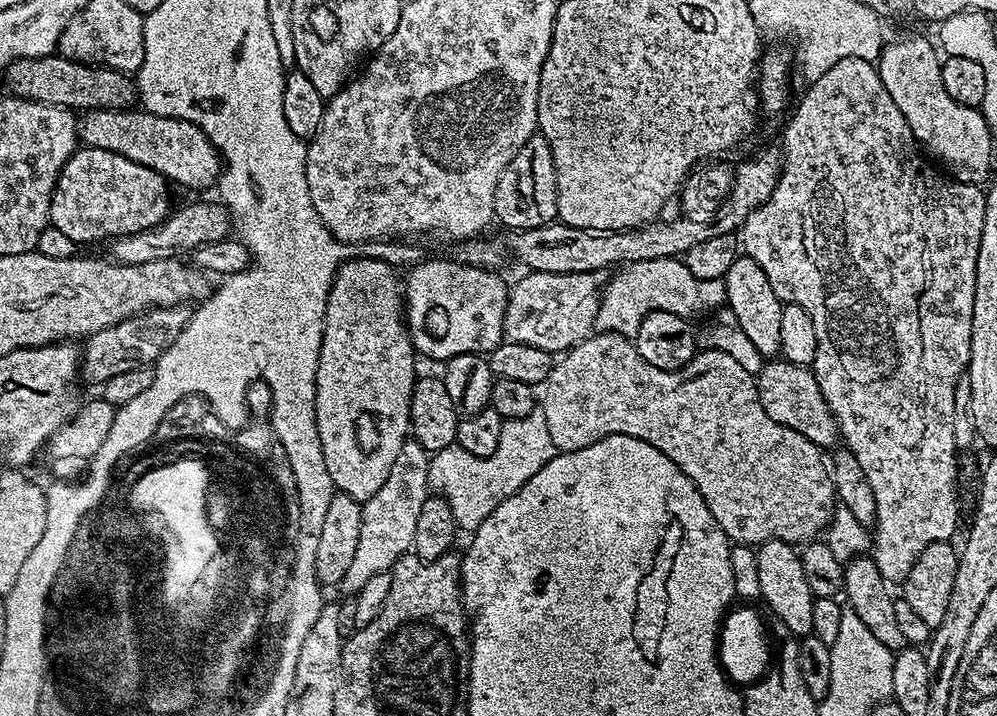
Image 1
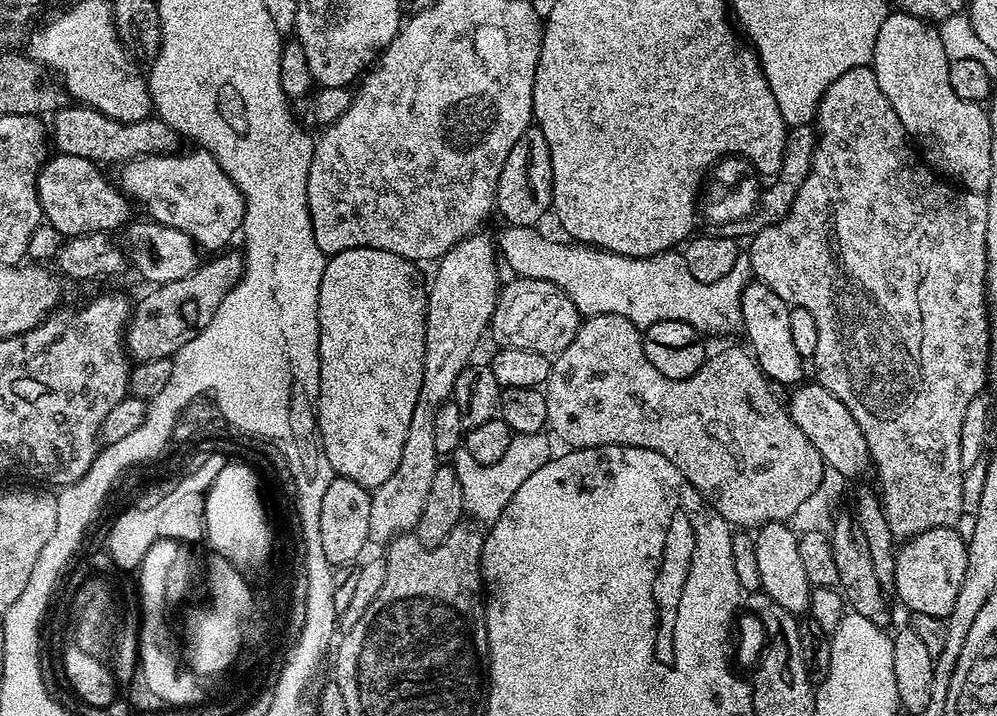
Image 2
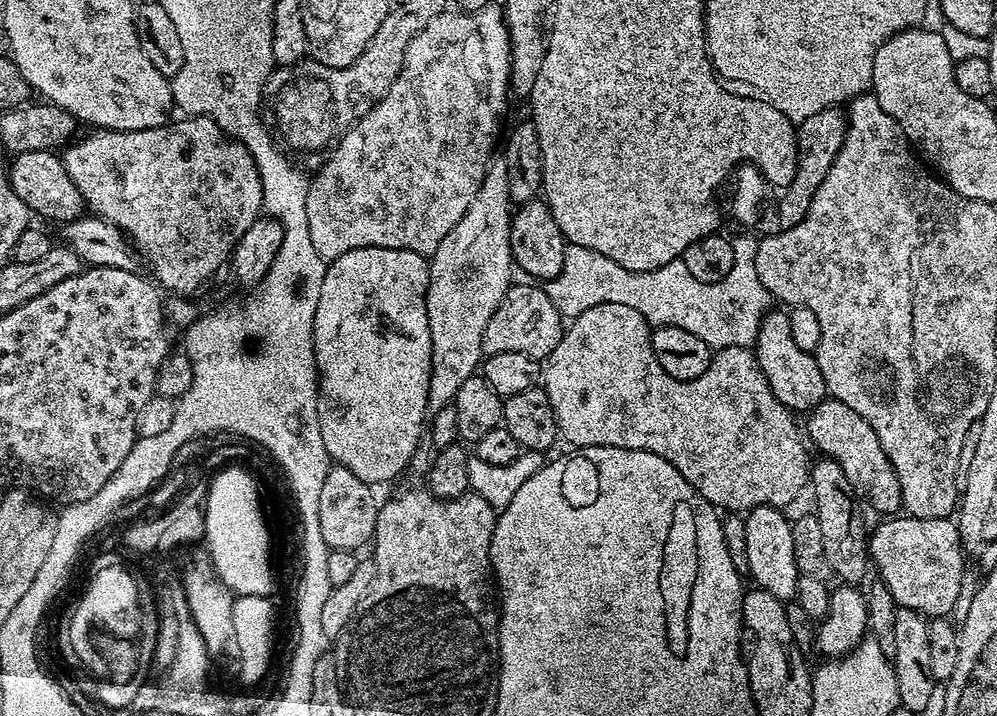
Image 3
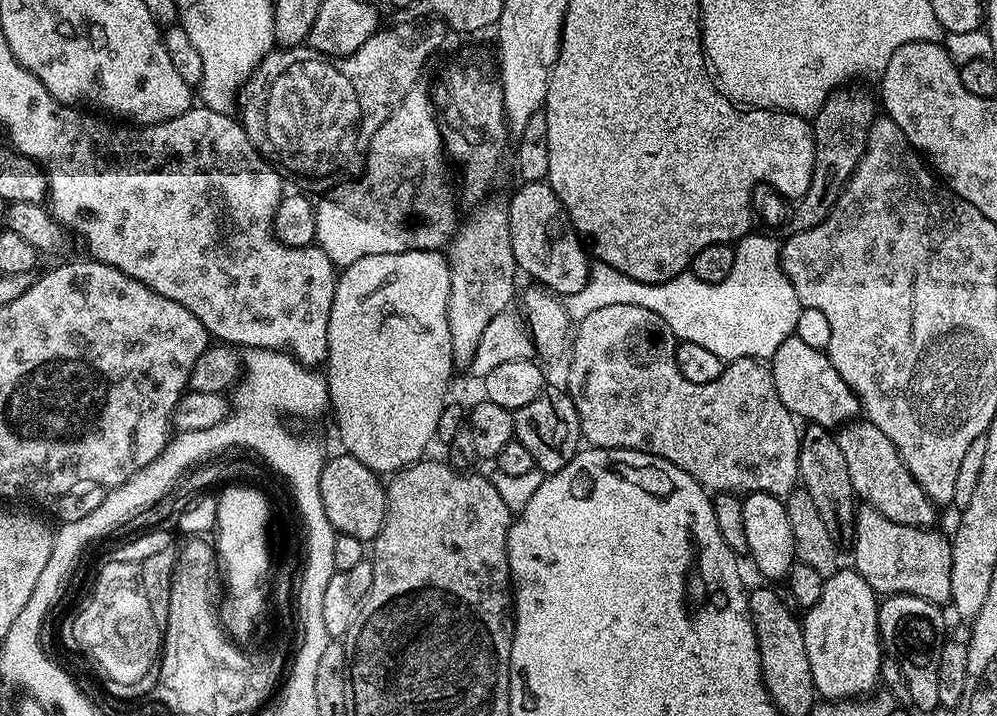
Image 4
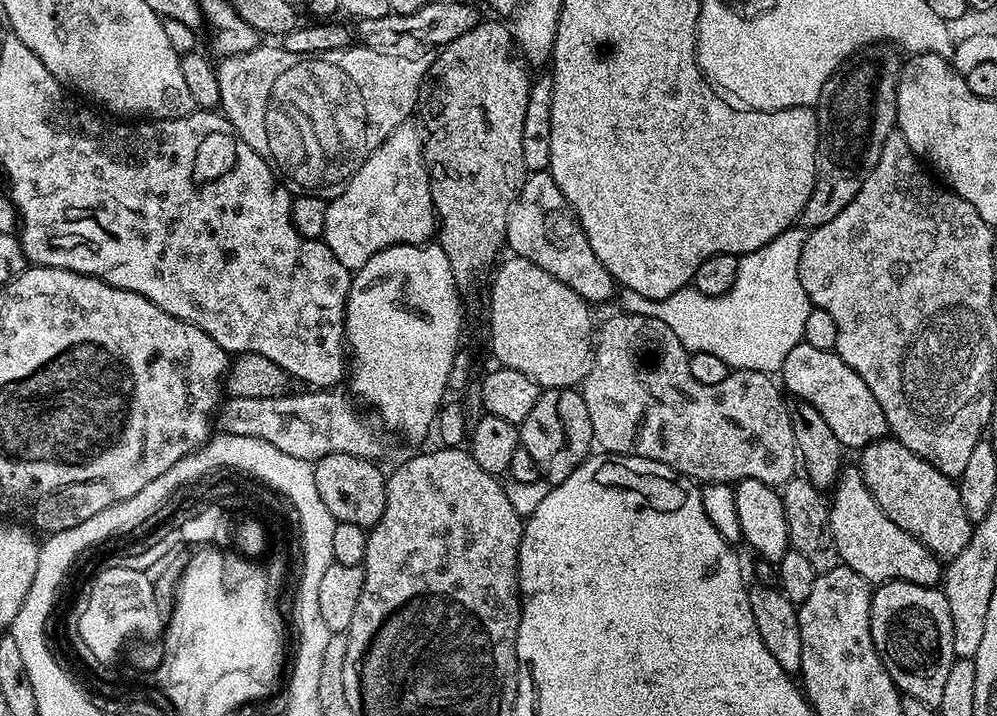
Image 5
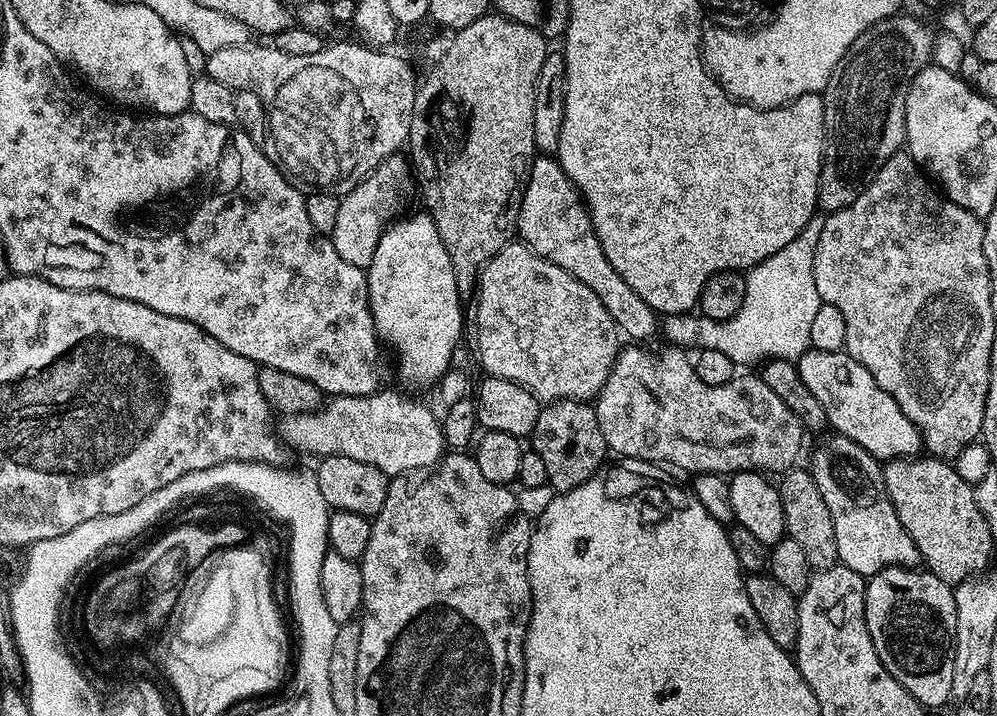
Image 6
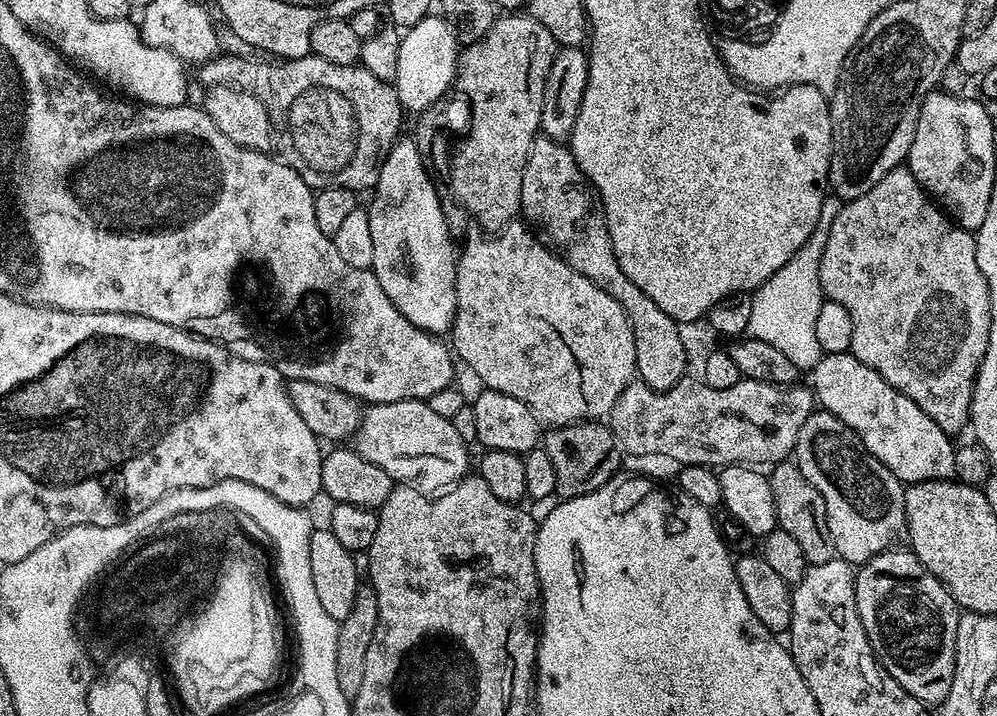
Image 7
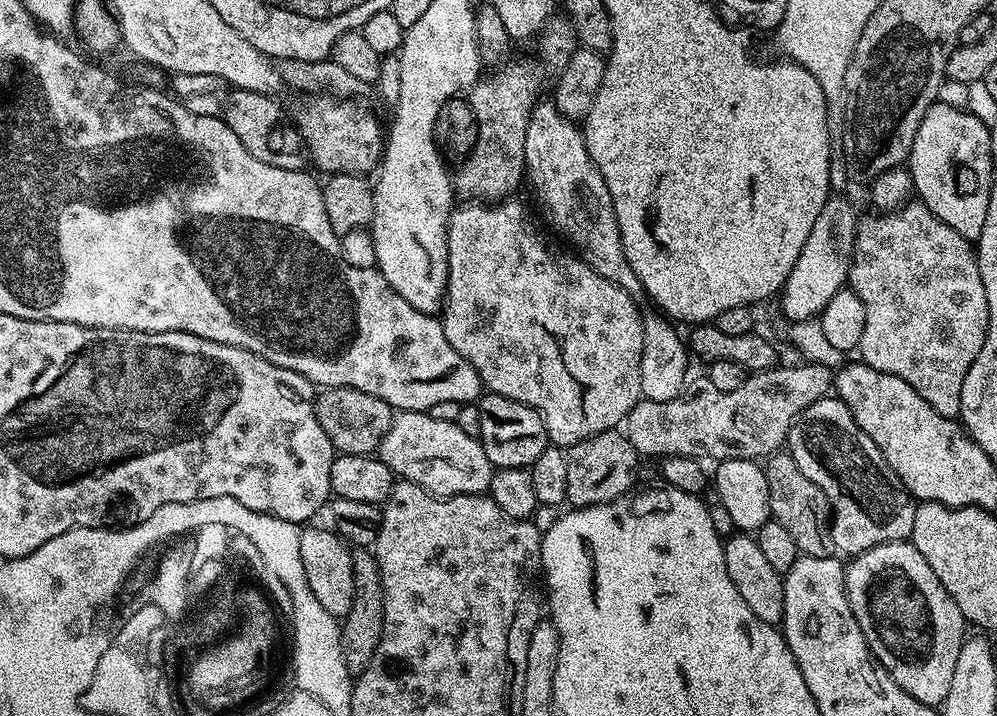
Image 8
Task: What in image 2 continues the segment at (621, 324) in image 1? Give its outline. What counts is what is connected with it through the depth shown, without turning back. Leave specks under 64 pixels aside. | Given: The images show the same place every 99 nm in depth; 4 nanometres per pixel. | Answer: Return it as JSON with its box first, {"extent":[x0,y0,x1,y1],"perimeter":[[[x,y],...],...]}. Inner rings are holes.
{"extent":[498,224,752,336],"perimeter":[[[523,224],[504,226],[504,229],[500,232],[500,240],[498,236],[498,252],[502,257],[503,263],[504,260],[508,263],[508,268],[512,271],[511,275],[513,277],[521,280],[534,278],[542,282],[550,282],[554,286],[561,288],[570,298],[570,302],[574,302],[576,311],[580,313],[581,317],[587,318],[590,316],[597,316],[598,314],[618,314],[622,318],[634,322],[634,326],[641,330],[654,326],[654,324],[658,322],[677,320],[678,322],[689,323],[690,326],[696,328],[701,334],[707,334],[707,332],[709,332],[712,336],[724,336],[727,332],[739,333],[741,331],[744,322],[742,318],[742,290],[750,283],[750,277],[752,276],[752,261],[748,259],[747,255],[741,254],[738,258],[738,262],[734,262],[734,270],[730,270],[730,274],[726,274],[726,278],[722,278],[719,282],[698,282],[698,278],[694,278],[694,274],[690,274],[690,270],[686,270],[684,257],[676,250],[660,252],[657,256],[619,256],[613,252],[606,252],[603,248],[585,246],[579,242],[564,242],[568,244],[559,244],[556,240],[543,240],[536,231],[537,229],[535,227],[525,226]]]}

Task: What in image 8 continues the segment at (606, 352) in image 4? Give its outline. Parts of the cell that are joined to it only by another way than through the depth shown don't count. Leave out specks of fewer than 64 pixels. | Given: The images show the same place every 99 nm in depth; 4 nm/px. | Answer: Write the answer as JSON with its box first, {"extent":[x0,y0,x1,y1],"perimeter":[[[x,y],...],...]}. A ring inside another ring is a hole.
{"extent":[626,362,834,461],"perimeter":[[[799,362],[793,368],[777,366],[768,368],[765,372],[751,373],[739,386],[738,390],[722,393],[717,387],[712,386],[706,378],[693,379],[685,387],[684,392],[670,402],[650,402],[641,399],[628,411],[626,421],[626,435],[634,450],[641,456],[713,456],[713,461],[722,460],[755,460],[767,458],[773,452],[779,452],[785,447],[788,431],[793,422],[807,410],[814,402],[823,396],[829,395],[834,388],[833,369],[821,364]]]}

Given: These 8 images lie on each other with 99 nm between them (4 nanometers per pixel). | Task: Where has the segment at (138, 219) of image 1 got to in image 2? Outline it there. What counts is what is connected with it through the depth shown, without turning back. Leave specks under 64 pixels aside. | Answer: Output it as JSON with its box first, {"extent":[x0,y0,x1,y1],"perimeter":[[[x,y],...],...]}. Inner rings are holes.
{"extent":[36,154,133,237],"perimeter":[[[59,154],[45,159],[40,165],[36,177],[36,193],[40,196],[40,211],[43,219],[52,224],[54,230],[61,232],[64,237],[81,236],[91,232],[112,234],[123,229],[133,219],[133,205],[128,197],[113,181],[111,184],[99,170],[101,171],[91,160]]]}

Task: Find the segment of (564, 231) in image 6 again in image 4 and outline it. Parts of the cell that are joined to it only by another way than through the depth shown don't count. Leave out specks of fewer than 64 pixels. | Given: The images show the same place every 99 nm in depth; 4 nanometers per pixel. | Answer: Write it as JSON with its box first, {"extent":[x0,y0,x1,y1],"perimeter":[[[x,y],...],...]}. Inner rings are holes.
{"extent":[507,180,590,298],"perimeter":[[[529,180],[519,185],[521,188],[512,196],[512,201],[507,201],[508,221],[510,222],[510,246],[514,250],[516,267],[521,273],[529,276],[529,281],[543,286],[549,292],[563,298],[570,294],[576,294],[586,286],[590,256],[582,243],[576,227],[570,222],[558,194],[554,194],[544,180]]]}

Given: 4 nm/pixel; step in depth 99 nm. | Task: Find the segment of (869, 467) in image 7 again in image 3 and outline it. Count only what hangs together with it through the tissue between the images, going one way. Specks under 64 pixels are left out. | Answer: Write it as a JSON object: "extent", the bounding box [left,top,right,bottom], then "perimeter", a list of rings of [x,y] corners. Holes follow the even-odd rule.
{"extent":[868,514,966,618],"perimeter":[[[907,514],[881,520],[884,521],[876,529],[871,529],[868,554],[896,605],[914,610],[925,618],[951,617],[964,588],[966,559],[957,521],[947,516],[914,518]]]}

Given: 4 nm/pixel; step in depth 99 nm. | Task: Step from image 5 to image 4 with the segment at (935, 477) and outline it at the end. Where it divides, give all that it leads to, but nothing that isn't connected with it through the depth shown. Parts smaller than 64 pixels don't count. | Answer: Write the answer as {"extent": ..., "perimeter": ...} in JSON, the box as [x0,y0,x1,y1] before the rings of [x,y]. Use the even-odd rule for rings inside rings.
{"extent":[835,418,937,529],"perimeter":[[[857,418],[841,427],[835,433],[838,447],[846,458],[846,466],[850,469],[850,482],[857,497],[867,507],[878,510],[890,522],[899,524],[915,524],[918,528],[931,529],[936,520],[937,505],[928,499],[928,495],[918,486],[914,474],[902,462],[894,442],[871,424],[866,418]]]}

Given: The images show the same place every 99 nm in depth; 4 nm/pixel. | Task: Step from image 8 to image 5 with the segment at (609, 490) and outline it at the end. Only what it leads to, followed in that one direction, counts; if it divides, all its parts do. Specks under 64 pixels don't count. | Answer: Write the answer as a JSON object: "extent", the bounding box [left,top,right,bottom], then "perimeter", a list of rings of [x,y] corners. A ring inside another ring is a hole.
{"extent":[518,388,594,486],"perimeter":[[[576,388],[543,389],[538,402],[534,402],[530,414],[526,414],[518,427],[520,447],[534,457],[541,477],[552,486],[566,482],[566,478],[574,474],[574,470],[583,460],[588,459],[594,448],[590,410],[586,410],[584,397]]]}

